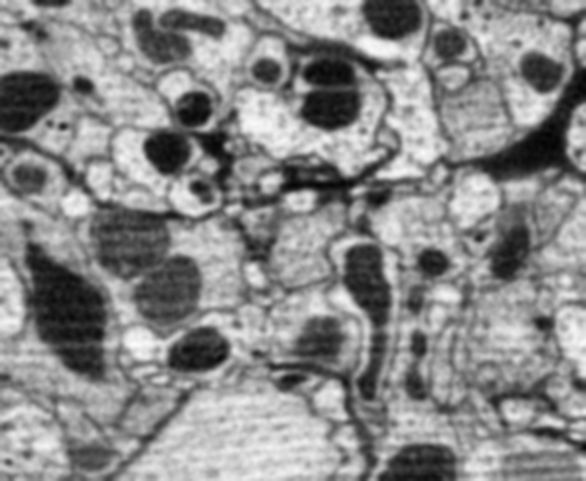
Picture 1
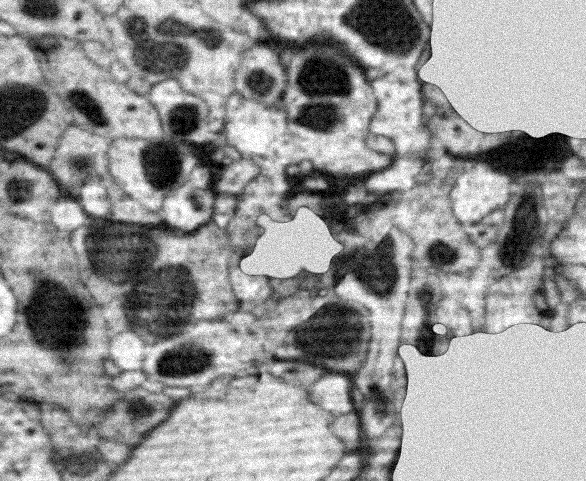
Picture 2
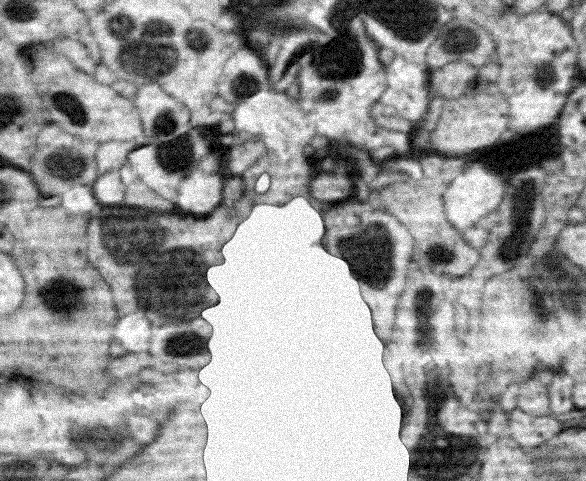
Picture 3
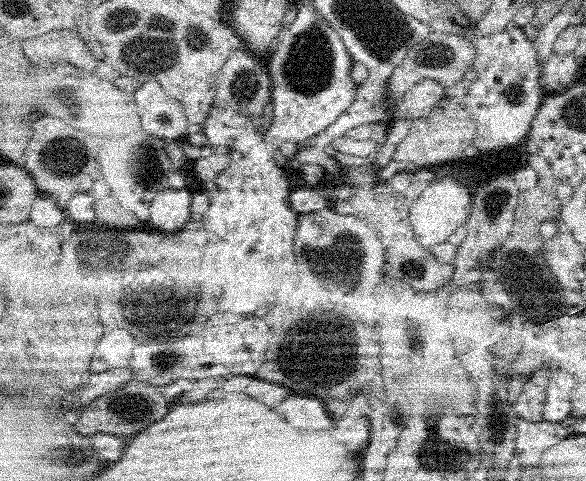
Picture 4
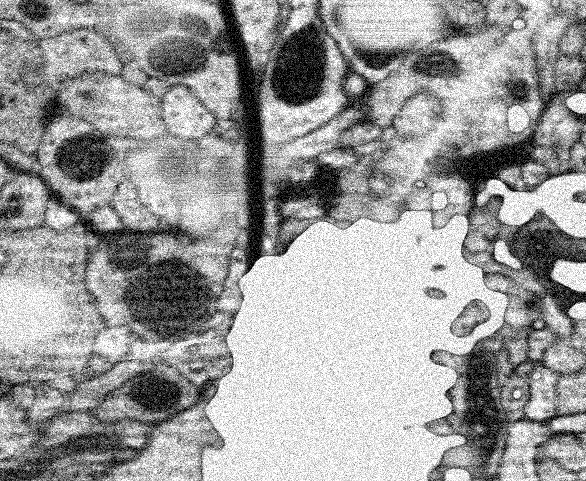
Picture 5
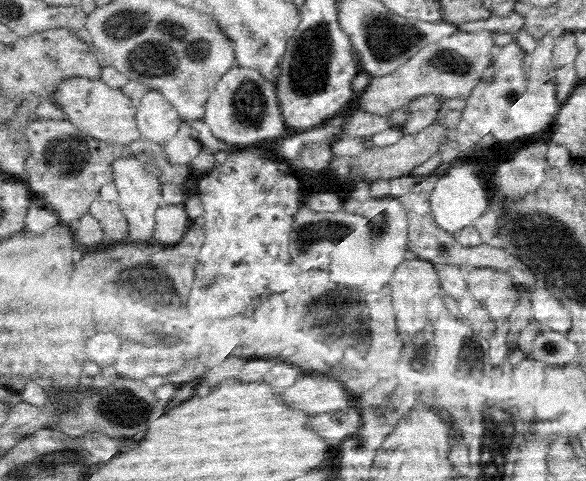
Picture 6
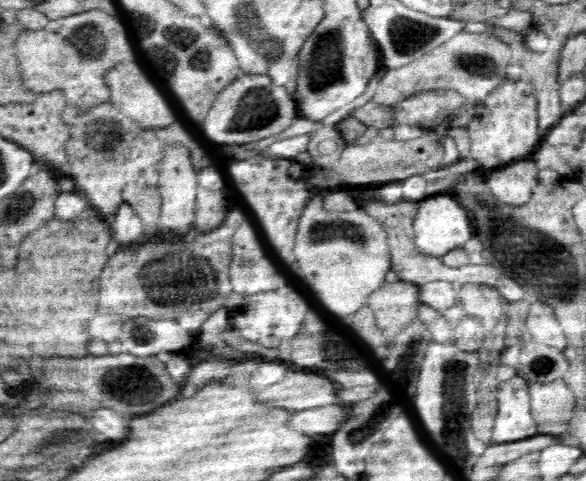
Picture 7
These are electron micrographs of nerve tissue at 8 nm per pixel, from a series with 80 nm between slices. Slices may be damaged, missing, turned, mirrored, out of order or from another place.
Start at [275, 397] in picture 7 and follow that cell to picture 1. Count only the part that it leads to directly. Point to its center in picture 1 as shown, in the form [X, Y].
[331, 399]

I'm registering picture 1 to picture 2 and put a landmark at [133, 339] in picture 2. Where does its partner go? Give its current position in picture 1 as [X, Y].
[141, 330]

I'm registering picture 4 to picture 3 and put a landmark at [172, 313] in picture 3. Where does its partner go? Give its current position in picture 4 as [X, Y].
[161, 330]

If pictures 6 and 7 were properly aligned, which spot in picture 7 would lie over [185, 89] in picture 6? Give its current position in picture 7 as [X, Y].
[188, 95]

